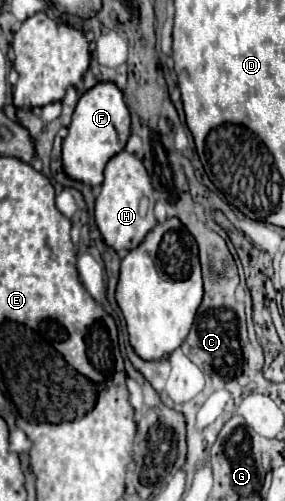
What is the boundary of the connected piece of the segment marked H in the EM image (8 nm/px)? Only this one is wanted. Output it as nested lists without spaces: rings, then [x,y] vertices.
[[[122,151],[112,157],[104,169],[104,183],[100,187],[100,195],[96,197],[96,227],[102,233],[102,239],[114,251],[132,251],[144,237],[156,227],[154,219],[154,197],[150,177],[140,159],[132,153]]]

